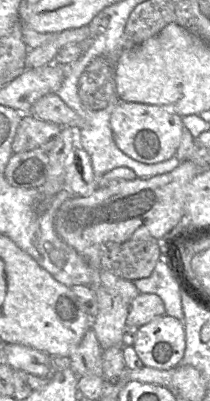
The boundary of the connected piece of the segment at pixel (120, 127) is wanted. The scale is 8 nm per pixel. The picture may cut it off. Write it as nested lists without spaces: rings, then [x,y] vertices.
[[[119,101],[110,125],[118,148],[135,161],[156,164],[176,156],[183,134],[182,116],[157,105]]]

